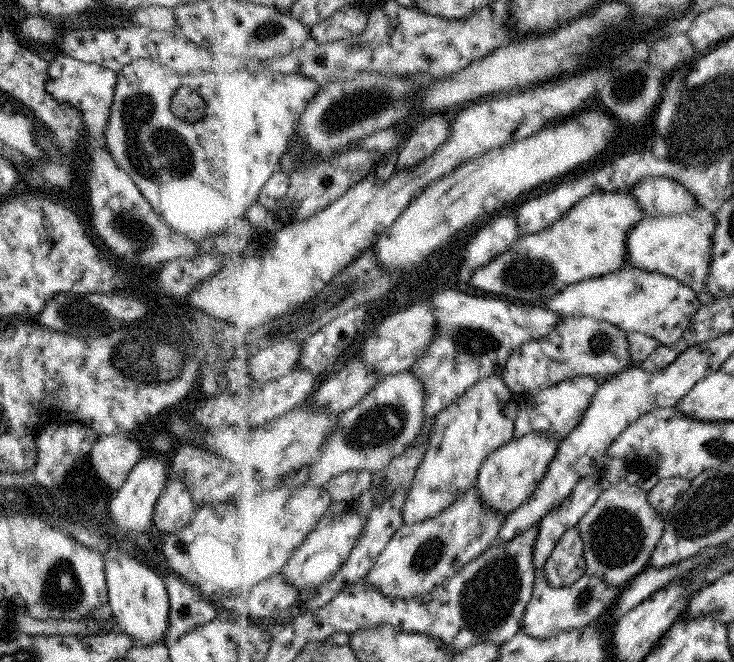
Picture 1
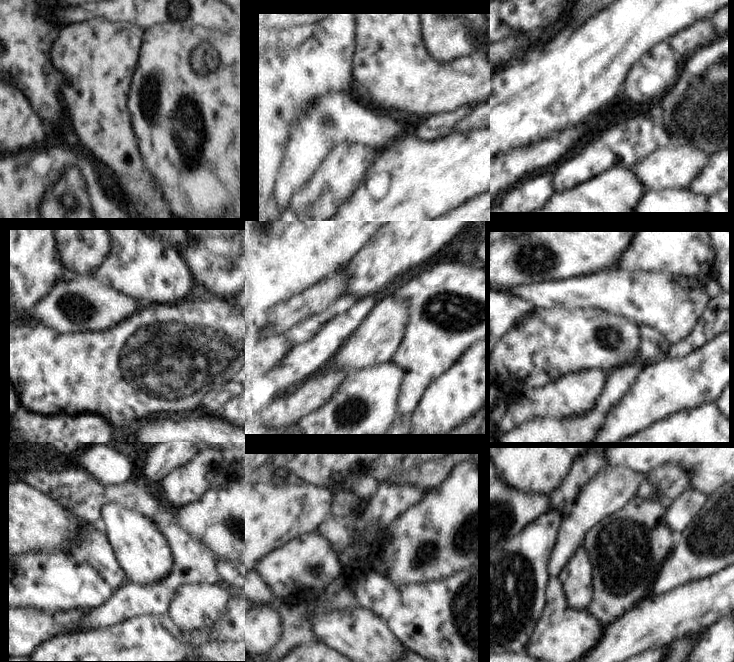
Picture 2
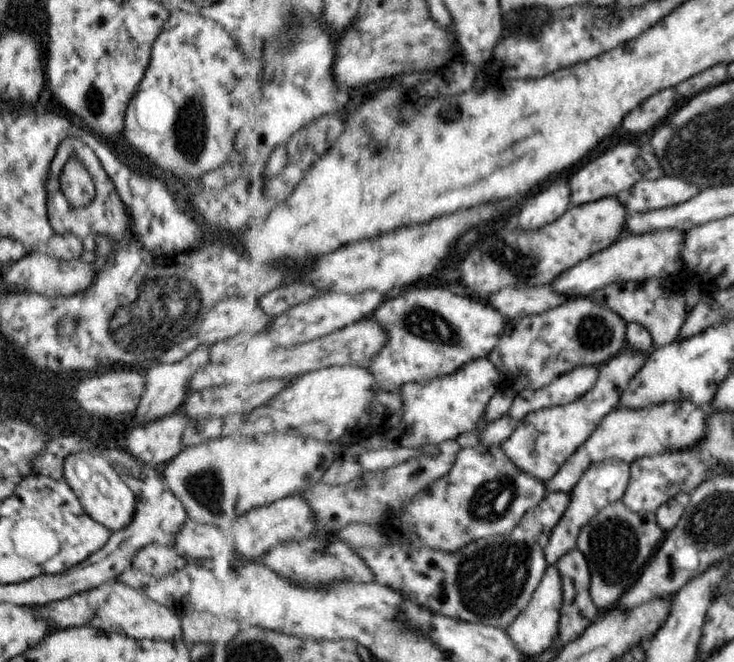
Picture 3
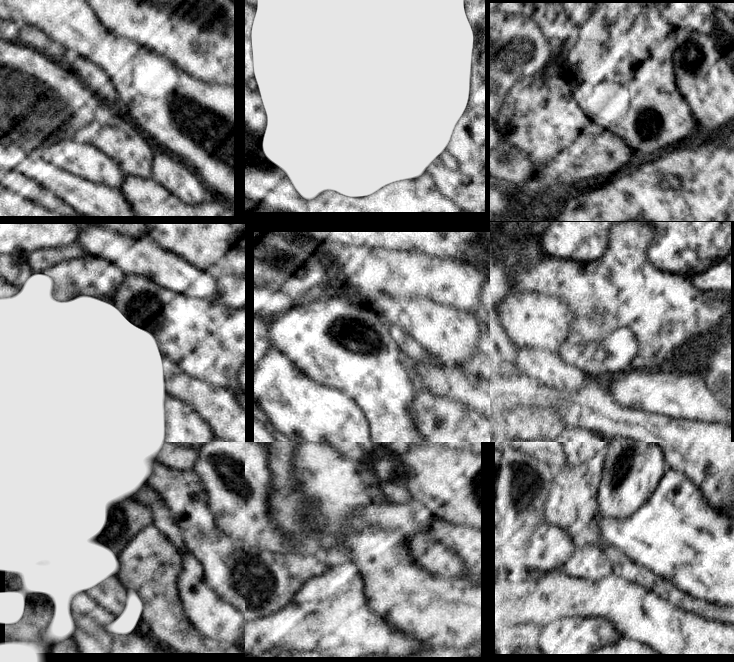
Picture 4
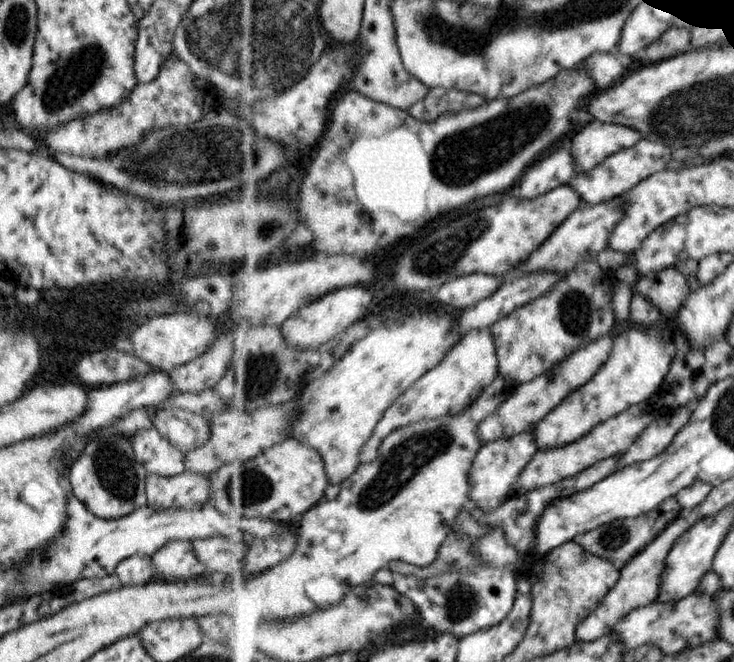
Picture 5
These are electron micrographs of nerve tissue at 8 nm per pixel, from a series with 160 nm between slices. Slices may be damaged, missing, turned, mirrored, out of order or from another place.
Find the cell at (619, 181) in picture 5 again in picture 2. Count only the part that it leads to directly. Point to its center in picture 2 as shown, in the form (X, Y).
(675, 167)

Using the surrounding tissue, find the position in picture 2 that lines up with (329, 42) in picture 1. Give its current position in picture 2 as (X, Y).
(376, 27)

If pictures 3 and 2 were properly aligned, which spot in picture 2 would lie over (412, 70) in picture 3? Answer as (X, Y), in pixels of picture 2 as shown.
(407, 106)

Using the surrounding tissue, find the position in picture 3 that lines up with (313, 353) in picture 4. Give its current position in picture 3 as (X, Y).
(437, 341)

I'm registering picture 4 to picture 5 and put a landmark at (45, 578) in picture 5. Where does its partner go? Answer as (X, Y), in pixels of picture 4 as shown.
(691, 562)

